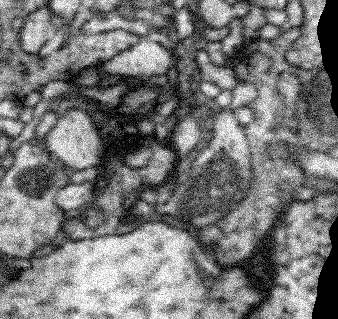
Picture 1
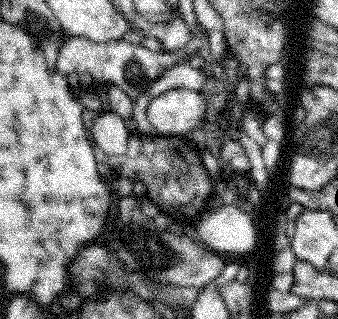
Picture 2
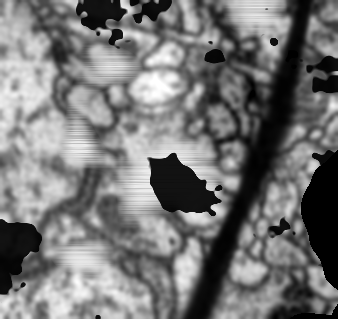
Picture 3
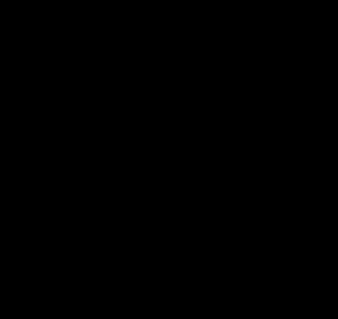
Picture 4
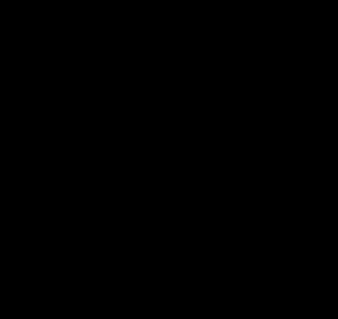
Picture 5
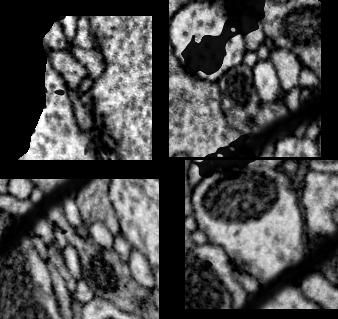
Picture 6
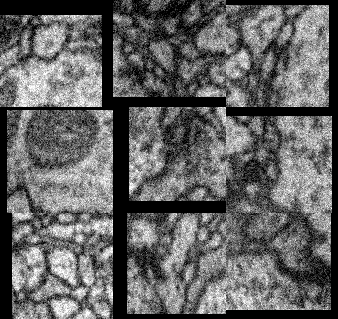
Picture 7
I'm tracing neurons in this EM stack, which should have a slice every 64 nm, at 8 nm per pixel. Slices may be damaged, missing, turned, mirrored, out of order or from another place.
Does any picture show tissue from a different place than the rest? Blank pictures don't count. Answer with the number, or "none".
6

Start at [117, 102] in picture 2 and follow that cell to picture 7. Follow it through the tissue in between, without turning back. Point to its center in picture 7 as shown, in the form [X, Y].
[235, 68]

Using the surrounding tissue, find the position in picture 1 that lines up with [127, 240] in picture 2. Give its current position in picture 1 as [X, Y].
[198, 216]

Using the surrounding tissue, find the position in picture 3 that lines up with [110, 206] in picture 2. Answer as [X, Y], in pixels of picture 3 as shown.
[94, 177]

